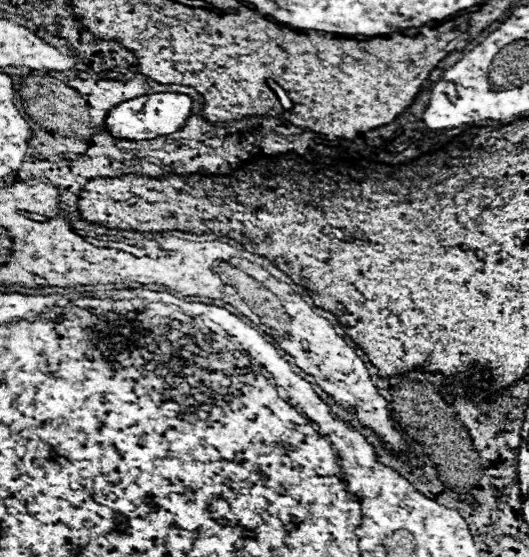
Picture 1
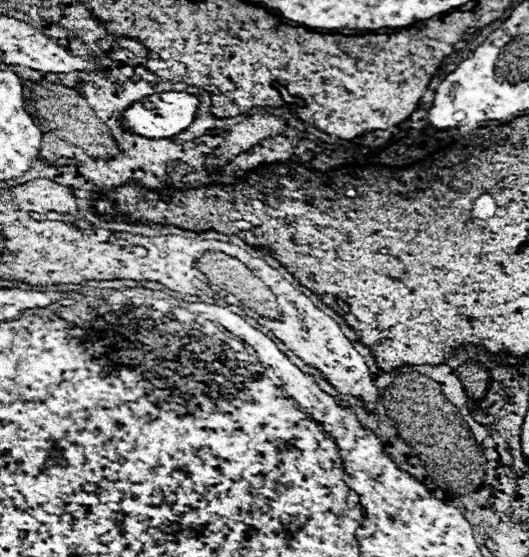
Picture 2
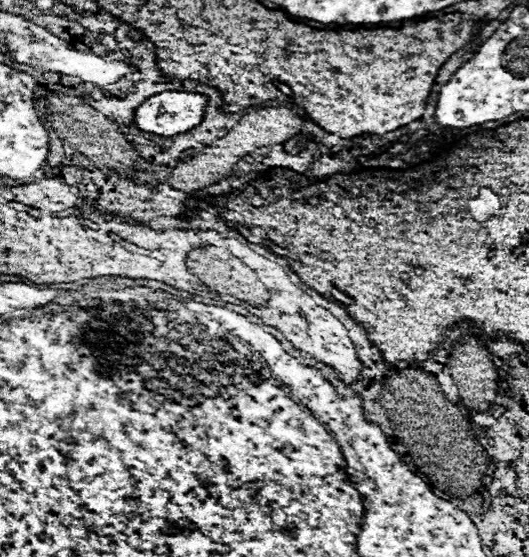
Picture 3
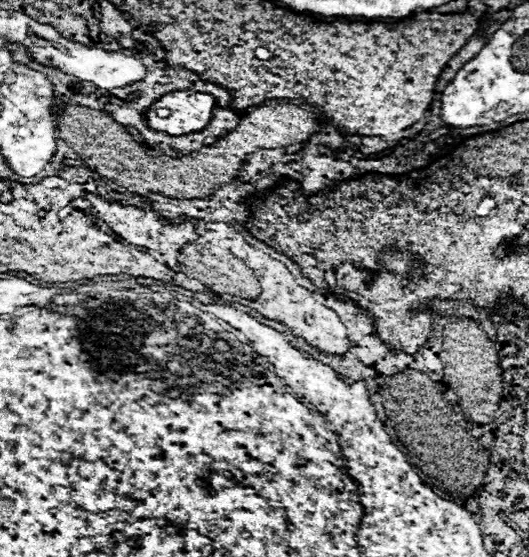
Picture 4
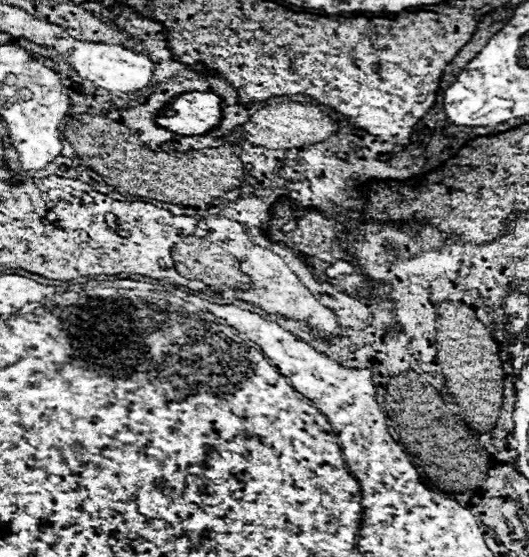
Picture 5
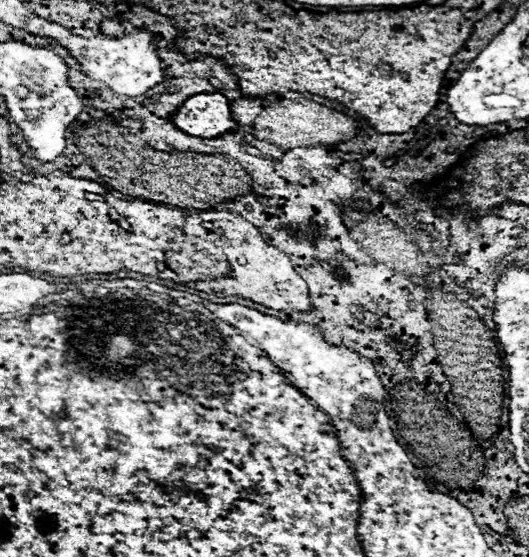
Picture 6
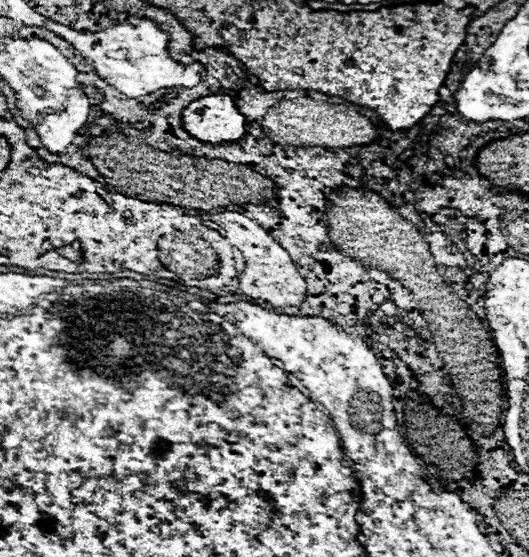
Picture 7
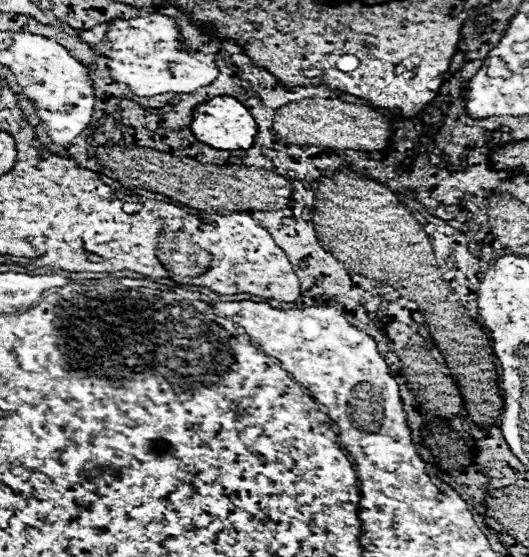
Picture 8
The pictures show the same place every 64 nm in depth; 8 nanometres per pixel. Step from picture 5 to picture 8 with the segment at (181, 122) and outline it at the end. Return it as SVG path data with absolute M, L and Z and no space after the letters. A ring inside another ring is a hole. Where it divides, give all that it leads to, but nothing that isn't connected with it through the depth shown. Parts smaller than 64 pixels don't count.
M216 96L204 104L198 104L192 112L192 124L190 124L192 134L218 150L246 150L254 144L258 126L254 122L254 118L250 116L250 112L234 98L230 96Z

